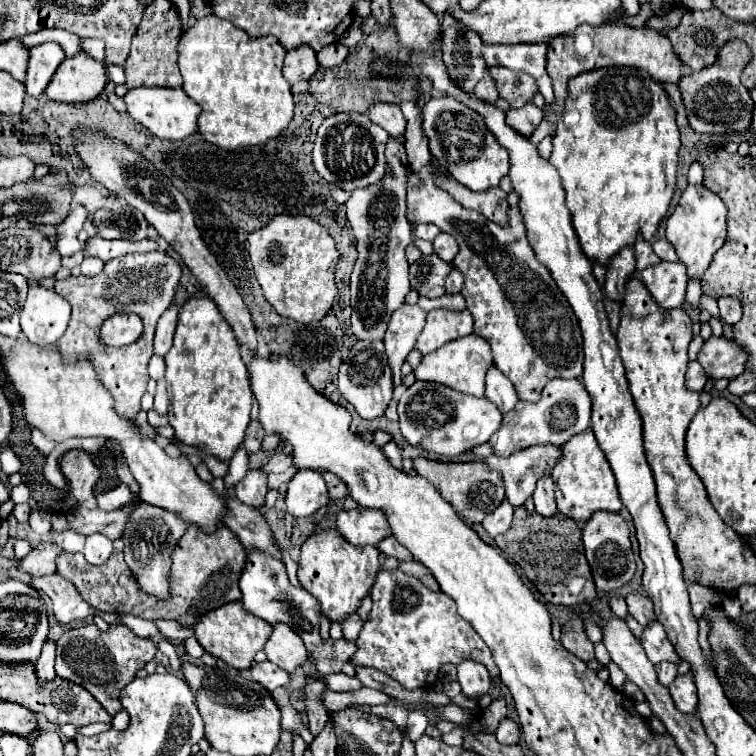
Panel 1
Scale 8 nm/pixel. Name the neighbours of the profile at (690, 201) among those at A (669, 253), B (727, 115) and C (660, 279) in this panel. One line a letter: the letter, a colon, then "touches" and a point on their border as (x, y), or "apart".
A: touches (673, 247)
B: apart
C: touches (685, 267)

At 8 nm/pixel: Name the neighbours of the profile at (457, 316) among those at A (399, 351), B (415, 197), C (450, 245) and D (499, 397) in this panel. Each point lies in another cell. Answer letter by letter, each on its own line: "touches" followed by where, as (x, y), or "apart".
A: touches (420, 331)
B: touches (472, 318)
C: apart
D: apart

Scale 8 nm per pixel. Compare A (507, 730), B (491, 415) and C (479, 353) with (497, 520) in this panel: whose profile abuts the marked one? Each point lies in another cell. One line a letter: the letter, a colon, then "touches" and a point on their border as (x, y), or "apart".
A: apart
B: apart
C: apart

